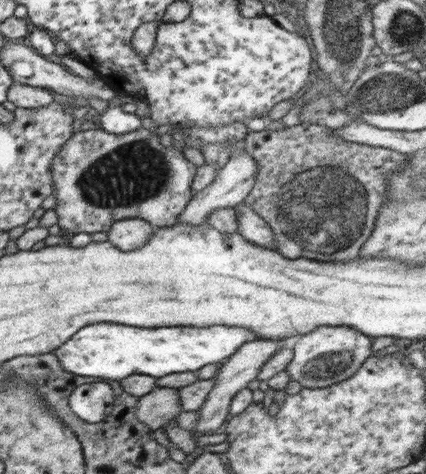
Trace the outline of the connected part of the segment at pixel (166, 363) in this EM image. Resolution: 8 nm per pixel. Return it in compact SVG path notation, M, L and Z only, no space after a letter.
M87 325L69 341L69 345L61 345L61 349L55 349L53 353L57 355L61 365L65 370L73 375L83 375L83 377L99 377L99 379L112 379L121 382L129 375L141 374L151 375L151 377L161 378L174 373L197 372L204 365L215 363L219 365L227 361L237 349L245 342L257 339L255 334L247 333L247 329L233 329L233 327L205 327L205 329L195 329L195 327L161 327L161 329L141 329L141 327L127 327L127 325Z

